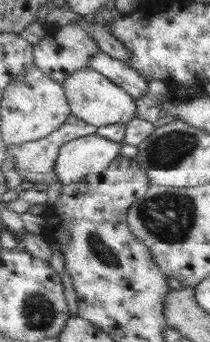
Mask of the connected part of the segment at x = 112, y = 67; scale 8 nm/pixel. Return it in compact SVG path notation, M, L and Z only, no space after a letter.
M105 52L95 55L89 63L89 67L105 74L111 81L123 86L137 100L149 93L149 81L143 78L139 70L129 66L124 61L113 59Z

